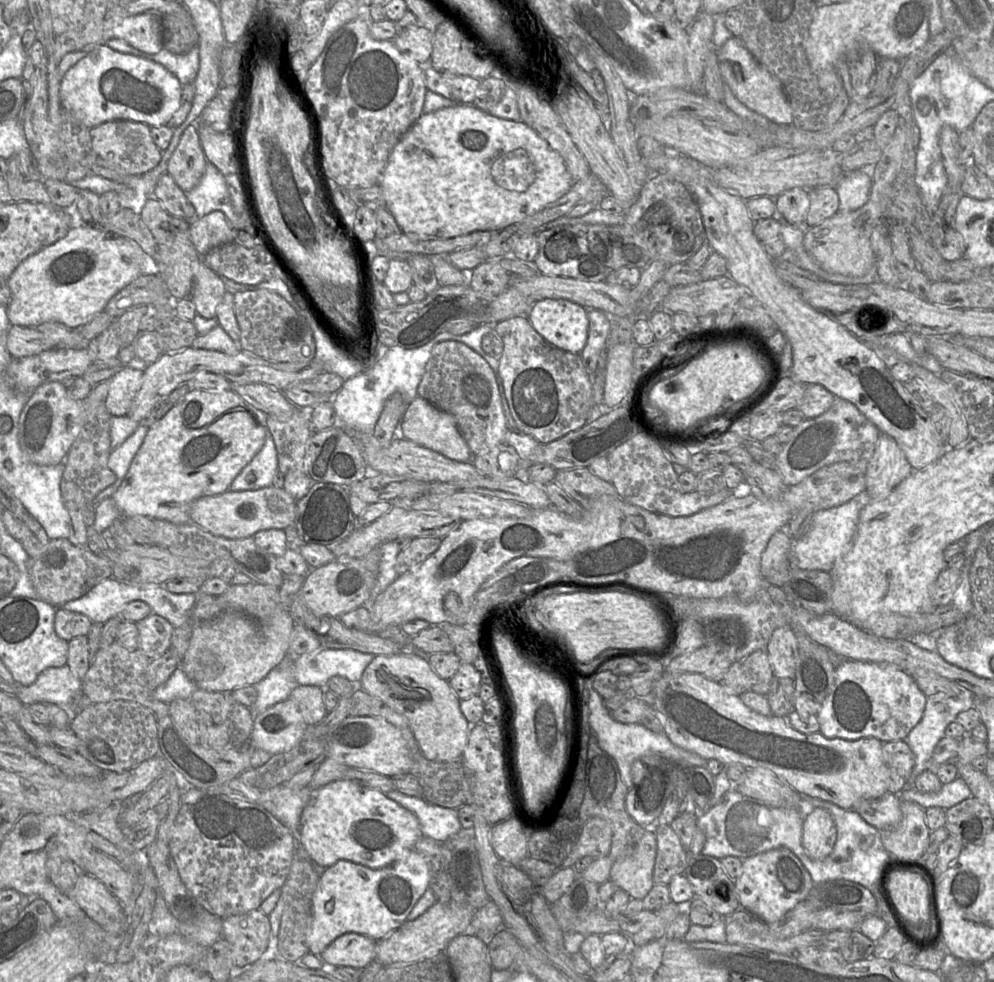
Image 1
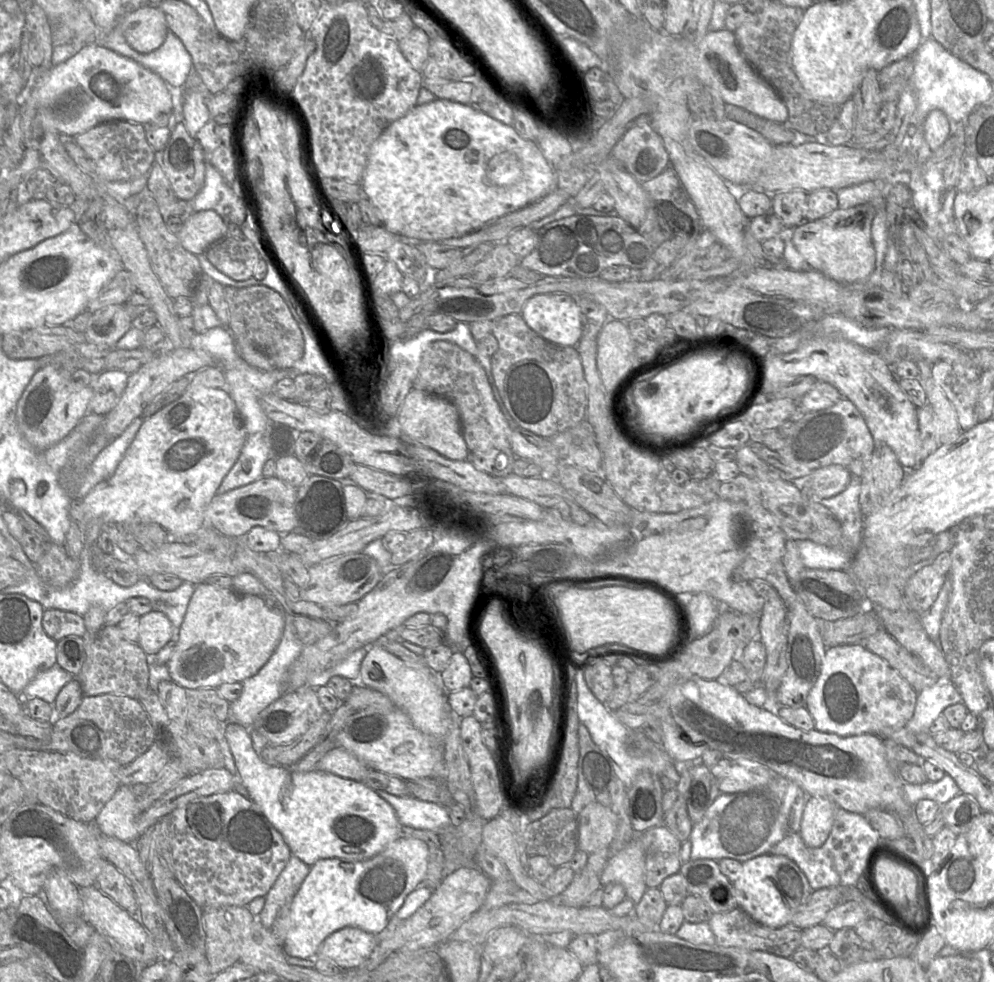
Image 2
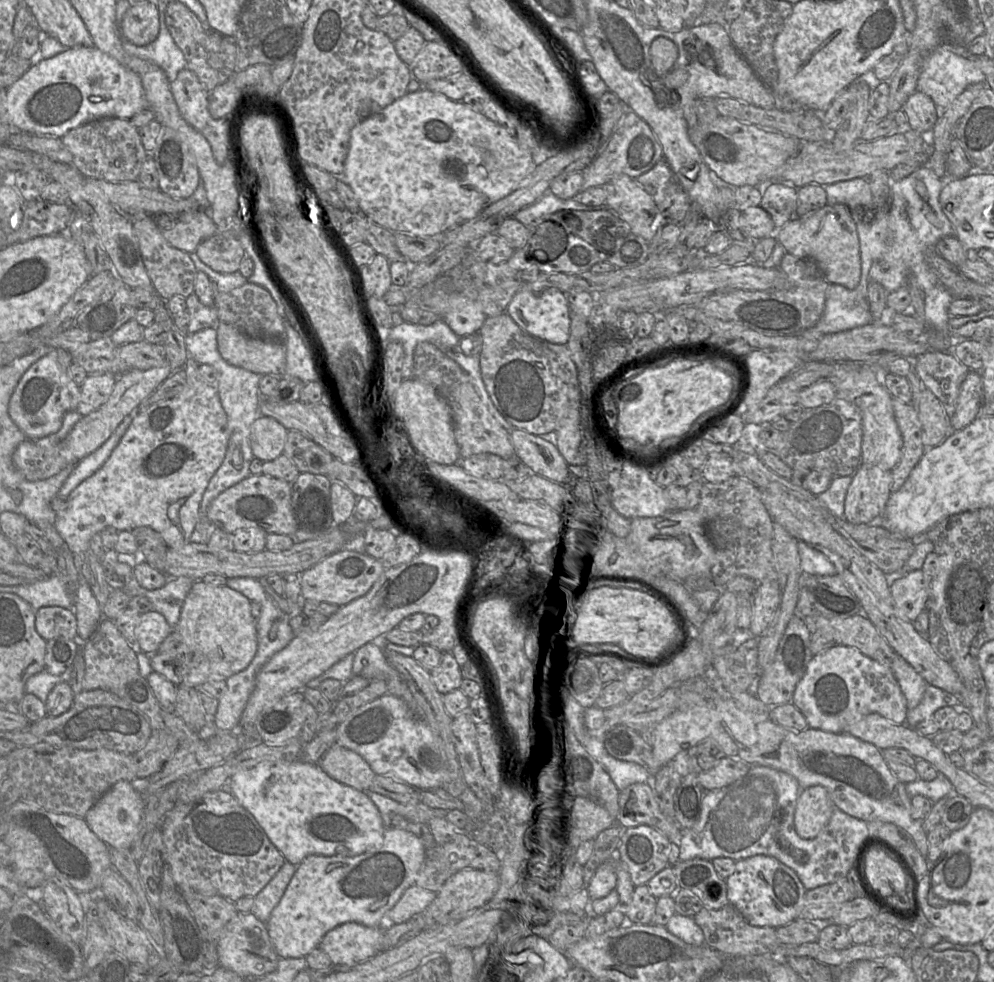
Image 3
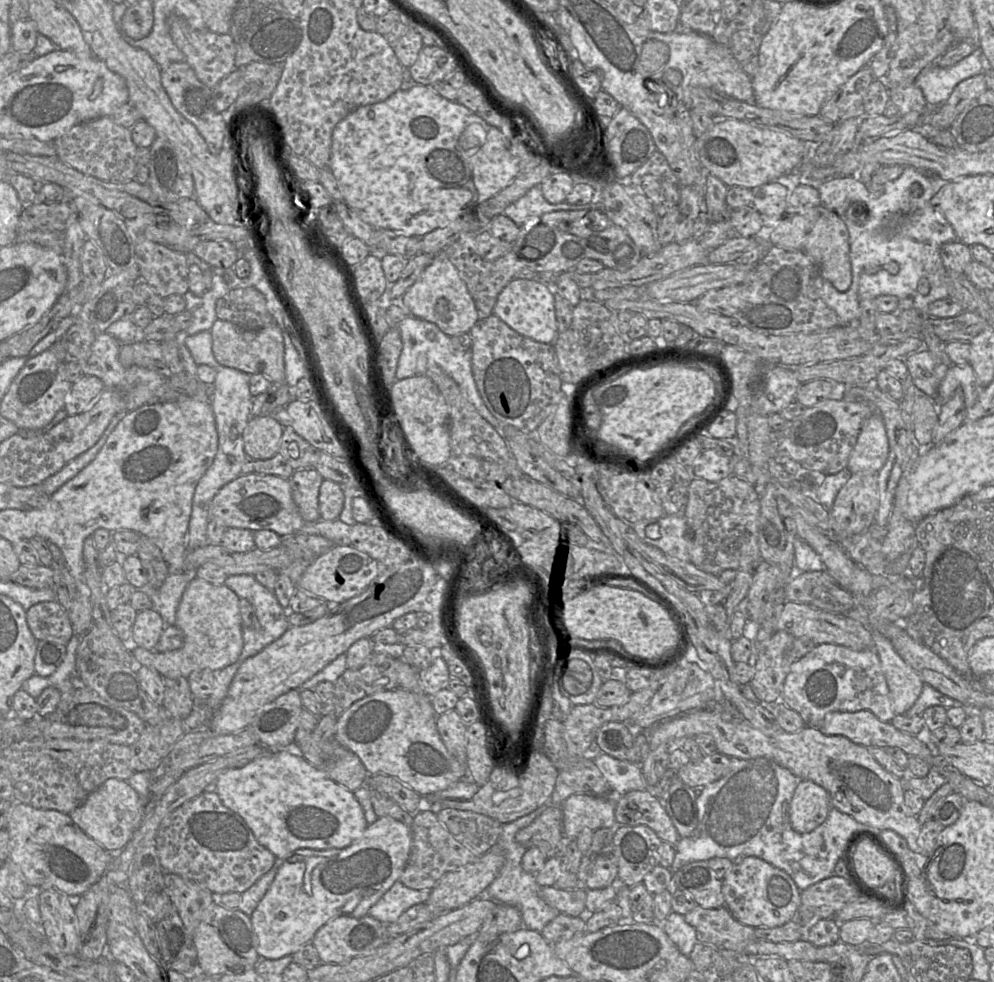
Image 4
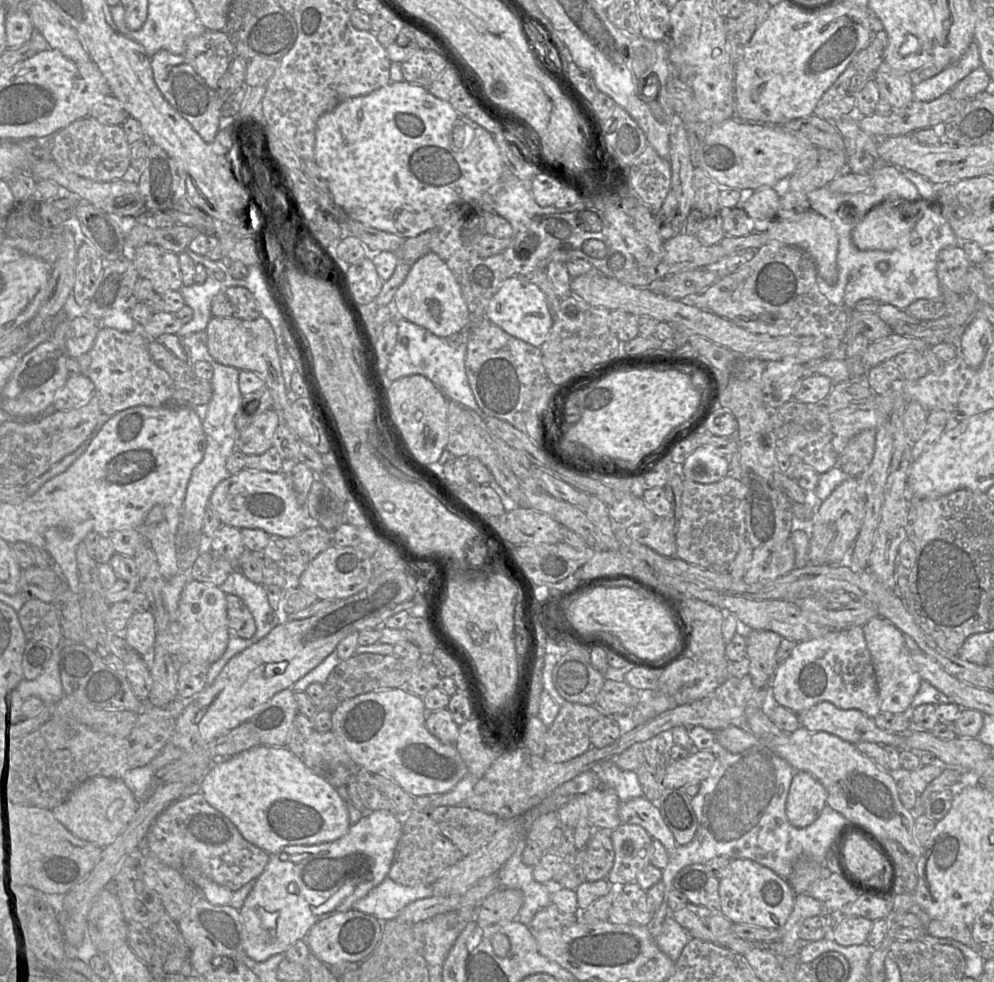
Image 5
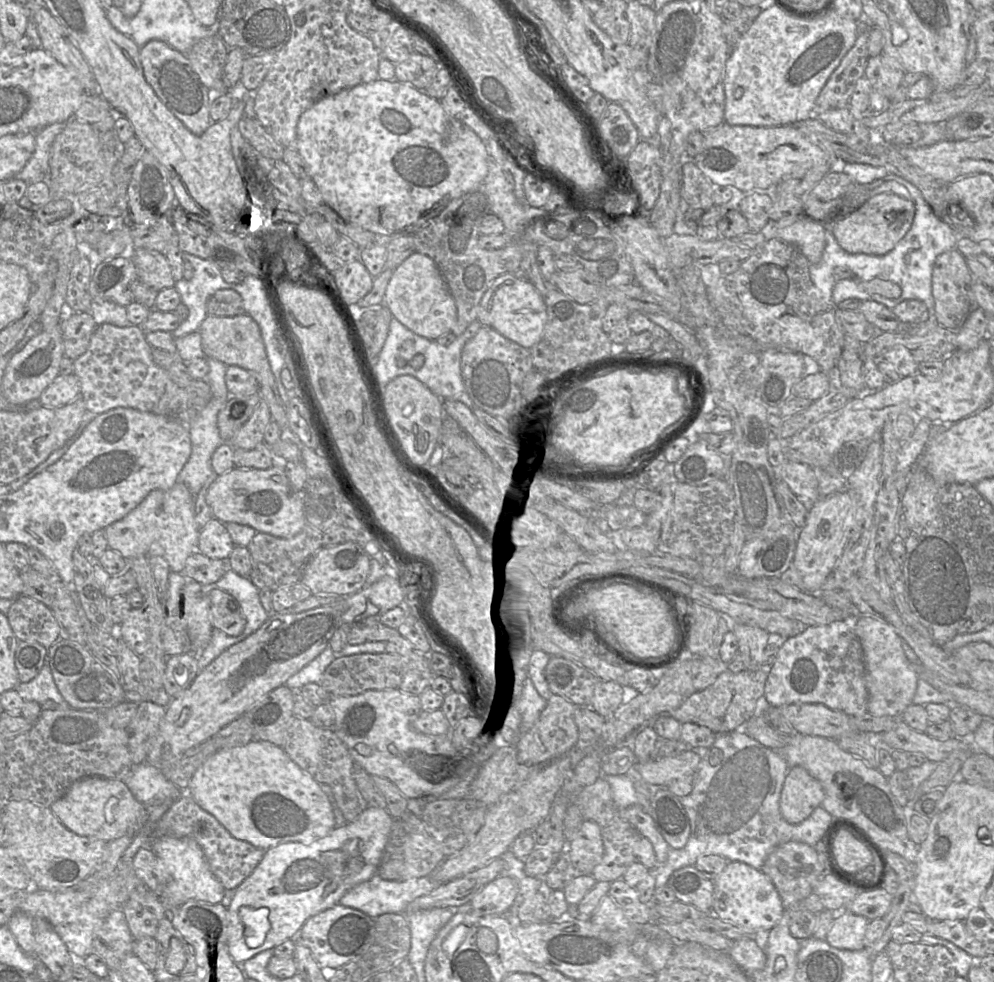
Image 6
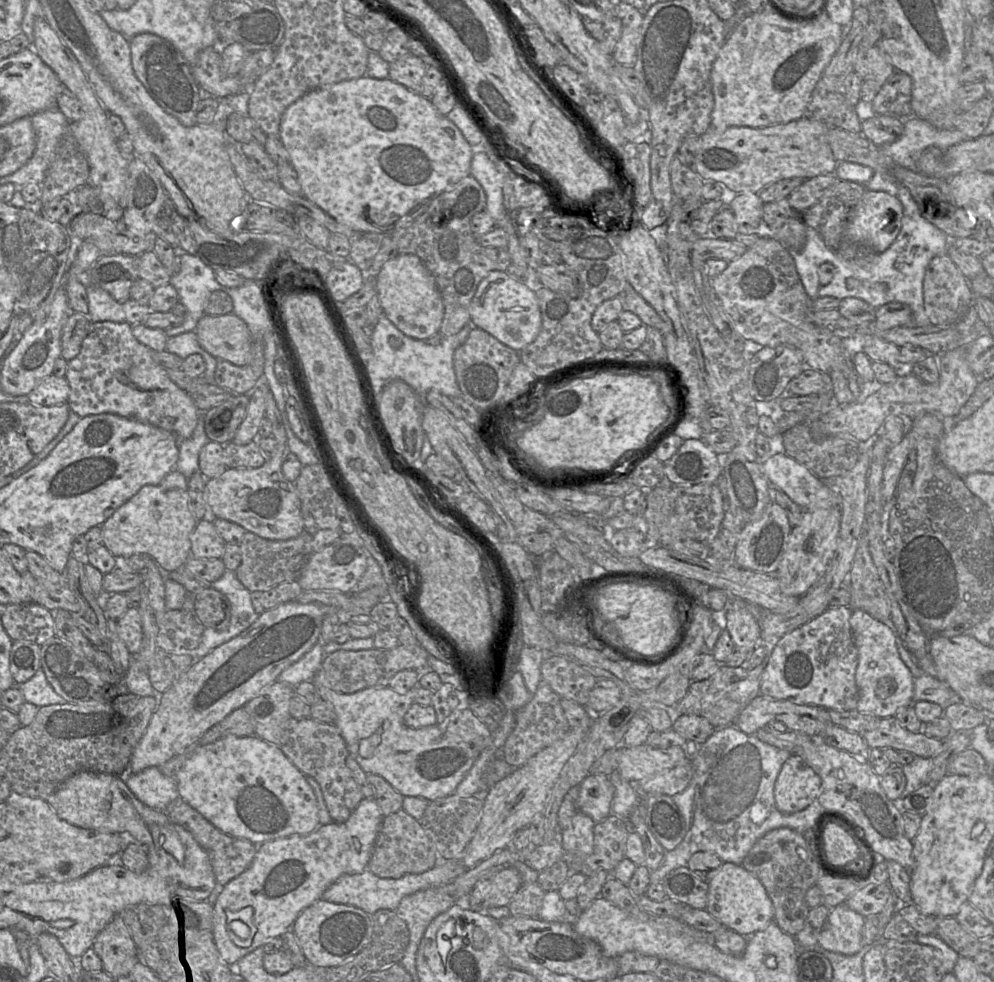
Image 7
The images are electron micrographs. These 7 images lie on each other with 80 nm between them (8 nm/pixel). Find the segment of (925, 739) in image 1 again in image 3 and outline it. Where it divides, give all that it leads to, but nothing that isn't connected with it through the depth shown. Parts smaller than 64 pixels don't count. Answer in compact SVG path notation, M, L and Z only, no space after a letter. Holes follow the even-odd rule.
M928 684L920 703L909 710L905 725L914 729L922 721L933 718L935 711L947 706L962 708L961 701L956 695Z

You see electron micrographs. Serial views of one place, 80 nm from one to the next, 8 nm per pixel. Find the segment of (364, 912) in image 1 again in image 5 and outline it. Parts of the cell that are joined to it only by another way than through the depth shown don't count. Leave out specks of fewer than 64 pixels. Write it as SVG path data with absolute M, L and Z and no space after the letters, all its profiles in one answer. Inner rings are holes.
M375 810L363 813L360 820L335 841L287 846L271 855L239 910L244 926L246 956L260 962L275 954L284 954L292 944L305 940L310 928L318 921L354 909L355 902L365 897L387 877L401 834L401 818L386 810Z

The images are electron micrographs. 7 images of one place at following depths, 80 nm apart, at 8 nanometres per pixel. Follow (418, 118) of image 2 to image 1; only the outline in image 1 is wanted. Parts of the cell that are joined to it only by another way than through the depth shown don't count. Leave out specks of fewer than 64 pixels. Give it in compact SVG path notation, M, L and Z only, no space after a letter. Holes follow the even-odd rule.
M456 104L431 113L422 113L393 148L378 185L382 188L386 209L392 214L401 231L408 237L448 239L475 231L500 231L519 223L558 200L571 188L573 183L562 157L528 125L522 121L497 118L477 109L472 104Z

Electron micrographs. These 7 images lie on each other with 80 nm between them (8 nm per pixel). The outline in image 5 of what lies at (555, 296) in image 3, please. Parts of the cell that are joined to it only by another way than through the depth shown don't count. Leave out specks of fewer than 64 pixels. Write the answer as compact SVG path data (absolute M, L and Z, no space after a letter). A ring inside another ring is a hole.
M510 277L503 282L489 301L485 317L507 334L539 348L553 325L552 311L545 294L536 284L518 277Z

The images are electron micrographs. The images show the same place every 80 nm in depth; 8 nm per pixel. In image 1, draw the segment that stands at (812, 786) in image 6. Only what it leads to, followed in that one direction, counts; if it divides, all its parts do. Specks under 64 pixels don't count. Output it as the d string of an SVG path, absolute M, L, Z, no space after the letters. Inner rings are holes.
M823 808L808 809L803 820L802 845L815 860L826 858L836 842L836 826L829 812Z

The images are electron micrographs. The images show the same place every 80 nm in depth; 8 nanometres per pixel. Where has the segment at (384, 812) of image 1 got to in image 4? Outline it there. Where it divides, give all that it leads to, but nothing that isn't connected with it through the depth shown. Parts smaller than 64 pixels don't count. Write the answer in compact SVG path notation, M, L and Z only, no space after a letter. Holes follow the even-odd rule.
M293 748L276 750L243 767L227 770L212 789L226 807L243 818L256 840L278 861L302 848L345 848L360 839L368 826L353 792L333 781Z

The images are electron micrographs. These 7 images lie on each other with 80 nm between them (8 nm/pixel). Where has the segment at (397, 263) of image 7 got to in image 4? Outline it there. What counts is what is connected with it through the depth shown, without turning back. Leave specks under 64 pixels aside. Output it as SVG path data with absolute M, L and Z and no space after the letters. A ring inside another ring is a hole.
M443 252L434 256L419 279L401 297L401 303L411 316L437 325L448 337L469 333L480 320L465 282Z

